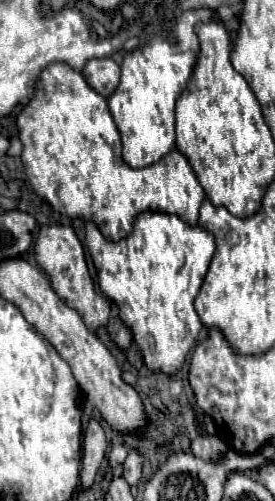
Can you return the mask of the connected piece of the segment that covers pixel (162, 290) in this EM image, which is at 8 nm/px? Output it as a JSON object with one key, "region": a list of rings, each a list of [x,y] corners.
{"region":[[[143,212],[137,216],[133,232],[119,242],[105,240],[99,228],[87,222],[85,244],[97,268],[99,288],[117,304],[119,318],[131,330],[145,366],[151,372],[177,374],[203,326],[193,302],[215,252],[211,232],[189,226],[179,216]]]}

